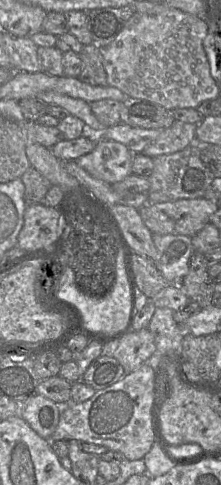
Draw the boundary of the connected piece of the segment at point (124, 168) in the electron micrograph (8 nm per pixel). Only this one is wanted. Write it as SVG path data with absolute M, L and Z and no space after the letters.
M100 139L94 150L76 161L93 177L110 184L124 180L132 173L134 154L124 144Z

